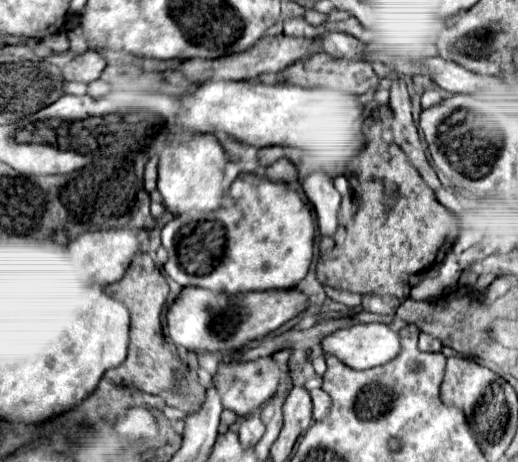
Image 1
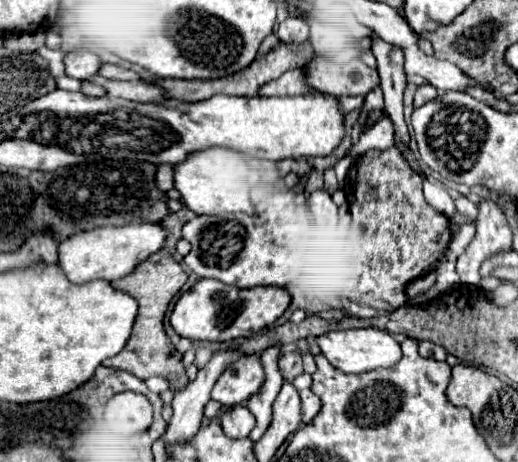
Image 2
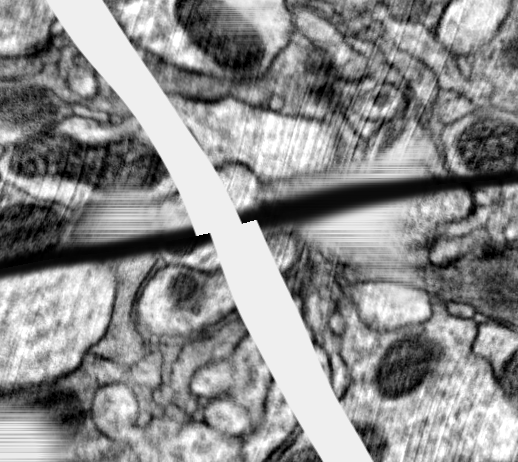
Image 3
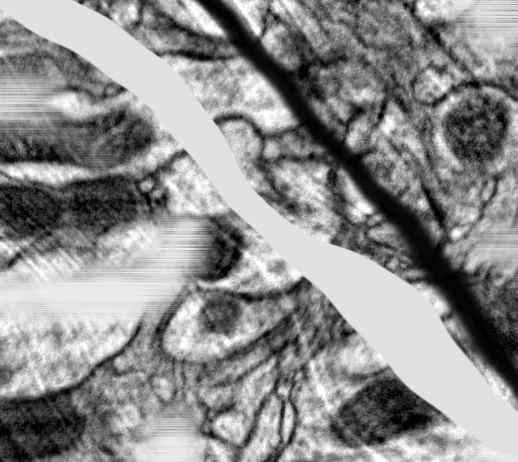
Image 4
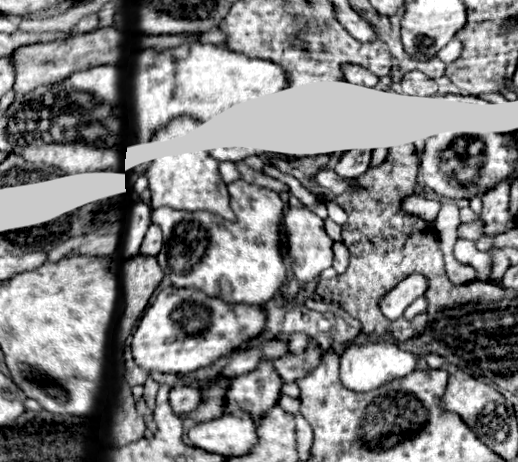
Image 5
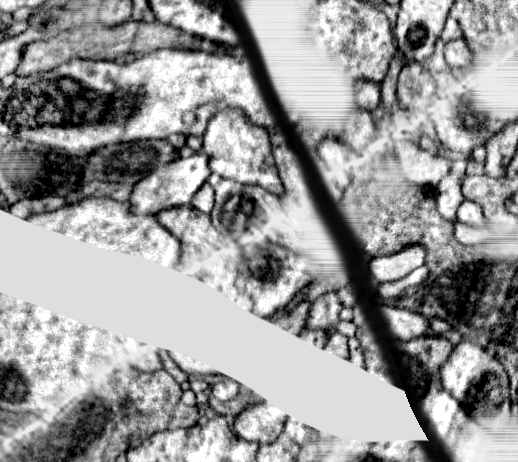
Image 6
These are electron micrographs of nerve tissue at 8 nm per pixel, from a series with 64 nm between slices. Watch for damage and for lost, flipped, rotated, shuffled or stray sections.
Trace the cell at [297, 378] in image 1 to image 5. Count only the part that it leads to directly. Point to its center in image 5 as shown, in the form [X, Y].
[290, 369]

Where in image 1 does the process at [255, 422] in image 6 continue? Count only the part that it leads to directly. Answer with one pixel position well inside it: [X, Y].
[251, 432]

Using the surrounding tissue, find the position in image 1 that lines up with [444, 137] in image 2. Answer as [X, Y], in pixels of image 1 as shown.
[457, 142]

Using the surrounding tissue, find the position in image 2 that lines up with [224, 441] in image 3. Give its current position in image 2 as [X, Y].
[236, 441]

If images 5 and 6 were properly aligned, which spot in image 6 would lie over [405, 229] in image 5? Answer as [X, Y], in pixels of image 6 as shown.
[408, 194]

